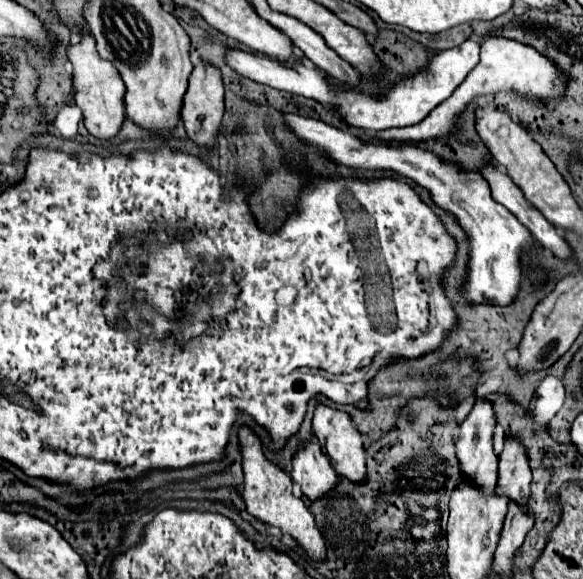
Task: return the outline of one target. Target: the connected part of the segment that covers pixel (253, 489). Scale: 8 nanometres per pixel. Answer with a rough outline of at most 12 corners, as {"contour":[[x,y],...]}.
{"contour":[[241,425],[243,501],[257,519],[293,535],[313,559],[323,537],[293,481]]}

